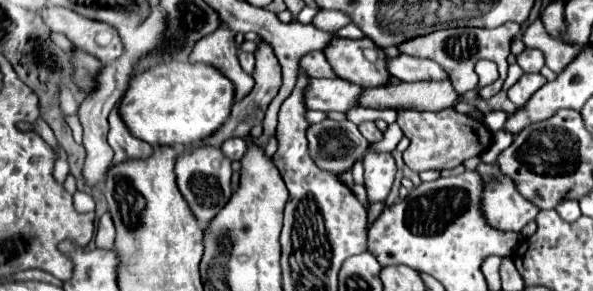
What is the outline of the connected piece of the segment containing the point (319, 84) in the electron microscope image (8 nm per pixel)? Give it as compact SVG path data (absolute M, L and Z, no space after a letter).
M309 78L303 102L309 110L345 112L355 106L361 90L361 86L353 86L341 78Z

